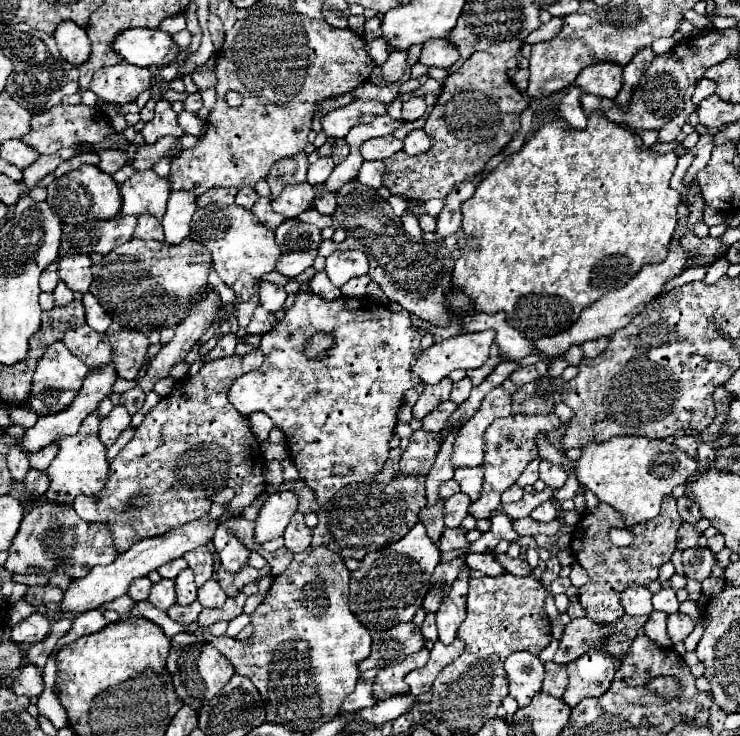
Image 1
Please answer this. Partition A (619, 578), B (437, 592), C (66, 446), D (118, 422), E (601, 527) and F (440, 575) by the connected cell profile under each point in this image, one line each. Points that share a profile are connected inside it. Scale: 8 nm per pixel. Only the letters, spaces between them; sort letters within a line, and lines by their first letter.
A E
B F
C
D

